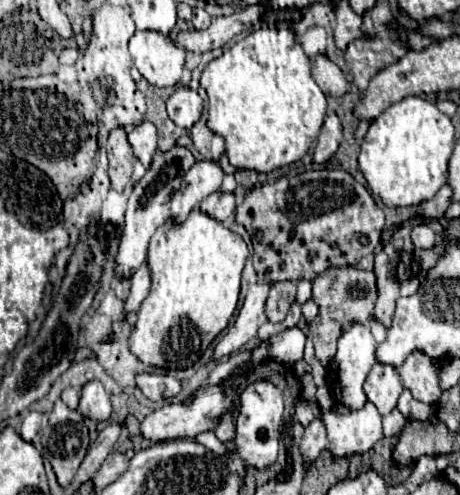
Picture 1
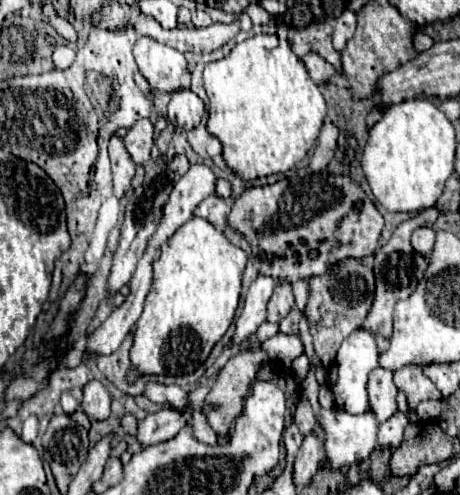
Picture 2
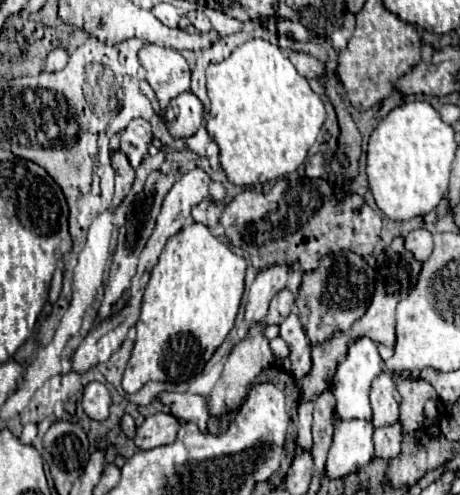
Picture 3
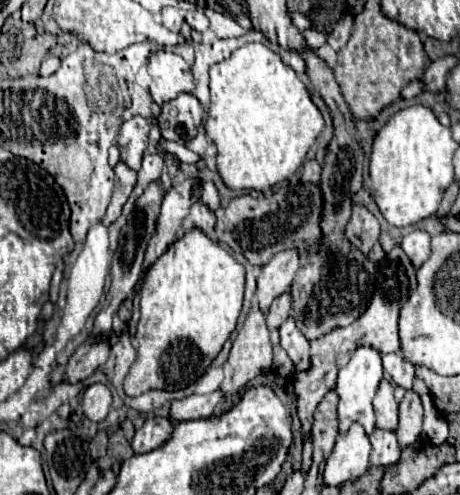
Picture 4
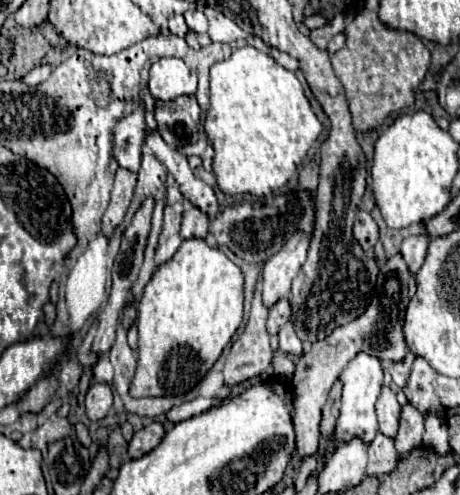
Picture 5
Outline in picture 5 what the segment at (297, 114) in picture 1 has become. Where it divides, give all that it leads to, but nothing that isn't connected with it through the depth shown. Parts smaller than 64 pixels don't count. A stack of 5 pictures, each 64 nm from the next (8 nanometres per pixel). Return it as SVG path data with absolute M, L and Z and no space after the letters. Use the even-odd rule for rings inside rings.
M244 46L238 48L228 60L216 62L210 68L210 108L204 122L206 136L214 146L212 170L218 182L218 188L224 194L252 194L266 196L282 188L298 170L298 164L306 158L306 152L316 142L322 132L322 124L310 108L308 98L304 96L302 84L294 72L278 66L272 56Z

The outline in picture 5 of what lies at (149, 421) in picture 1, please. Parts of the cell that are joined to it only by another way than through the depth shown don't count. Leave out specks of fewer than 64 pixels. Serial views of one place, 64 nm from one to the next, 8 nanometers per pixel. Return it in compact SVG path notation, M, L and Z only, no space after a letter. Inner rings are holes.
M152 422L150 426L134 432L130 444L128 444L128 456L132 460L142 458L144 454L148 454L150 450L154 450L160 444L160 438L164 436L164 428L158 422Z

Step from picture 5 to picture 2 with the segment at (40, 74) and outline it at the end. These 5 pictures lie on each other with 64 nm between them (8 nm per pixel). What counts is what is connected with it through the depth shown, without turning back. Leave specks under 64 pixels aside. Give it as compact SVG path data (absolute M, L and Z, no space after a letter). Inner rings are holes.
M58 46L52 54L52 61L56 68L68 68L74 61L76 53L67 46Z

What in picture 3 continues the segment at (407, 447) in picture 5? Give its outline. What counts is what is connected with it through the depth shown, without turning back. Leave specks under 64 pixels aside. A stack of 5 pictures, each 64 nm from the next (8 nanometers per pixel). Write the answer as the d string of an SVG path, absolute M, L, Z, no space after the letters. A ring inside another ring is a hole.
M394 376L396 388L402 394L400 402L400 424L402 434L408 436L408 432L416 432L416 428L422 428L424 420L424 402L430 398L436 398L436 390L424 382L424 380L404 380Z

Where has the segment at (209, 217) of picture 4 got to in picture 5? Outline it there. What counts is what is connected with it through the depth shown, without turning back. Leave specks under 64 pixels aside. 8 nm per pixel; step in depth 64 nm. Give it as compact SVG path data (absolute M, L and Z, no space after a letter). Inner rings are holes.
M188 206L182 218L182 228L180 228L180 238L188 240L192 236L200 236L206 238L208 234L208 216L204 212L200 212L194 206Z

